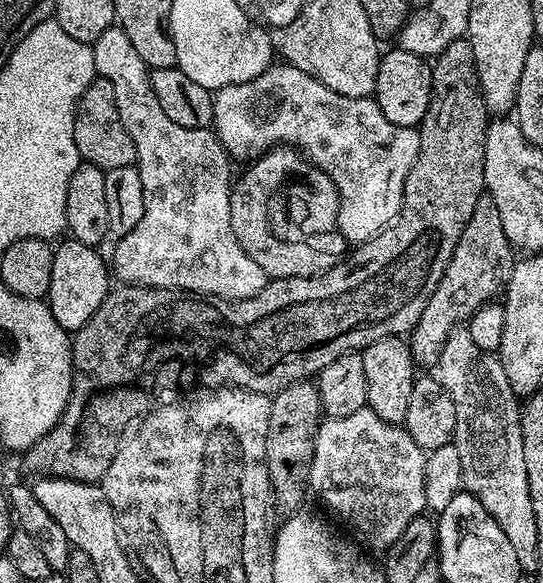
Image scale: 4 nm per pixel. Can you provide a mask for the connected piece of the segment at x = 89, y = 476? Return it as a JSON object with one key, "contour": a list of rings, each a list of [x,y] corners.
{"contour":[[[468,39],[452,41],[443,52],[434,57],[432,67],[431,101],[427,106],[427,112],[424,113],[423,120],[417,127],[420,136],[419,156],[415,156],[415,164],[411,164],[411,172],[407,172],[401,213],[394,218],[390,226],[378,232],[371,240],[360,243],[354,249],[357,250],[354,254],[352,251],[348,257],[337,262],[330,270],[324,270],[322,274],[316,274],[310,278],[274,278],[266,281],[265,286],[259,292],[255,292],[255,296],[220,298],[214,294],[196,294],[190,290],[168,290],[158,286],[130,286],[128,284],[121,284],[110,289],[99,312],[95,312],[95,316],[91,316],[91,320],[87,320],[87,324],[82,330],[78,330],[72,335],[73,395],[69,397],[67,408],[61,419],[57,421],[57,426],[51,428],[51,432],[47,432],[47,436],[43,436],[43,440],[36,442],[30,450],[24,451],[22,458],[25,459],[21,462],[22,468],[37,478],[66,478],[76,482],[100,483],[107,468],[111,468],[111,460],[120,448],[131,424],[136,423],[138,419],[154,409],[155,403],[158,401],[158,399],[156,400],[157,394],[163,393],[164,390],[173,390],[177,385],[193,386],[198,382],[199,385],[205,386],[201,388],[238,386],[244,390],[272,396],[291,384],[312,379],[320,374],[323,368],[327,368],[327,364],[335,364],[335,360],[339,360],[339,356],[356,354],[364,350],[366,346],[375,344],[375,340],[408,335],[412,331],[413,325],[419,320],[423,308],[427,308],[427,300],[431,300],[431,296],[455,252],[455,244],[459,244],[459,236],[463,232],[467,220],[471,220],[471,212],[475,212],[477,202],[485,194],[483,160],[485,159],[489,113],[482,98],[478,72],[475,68],[474,52]]]}

